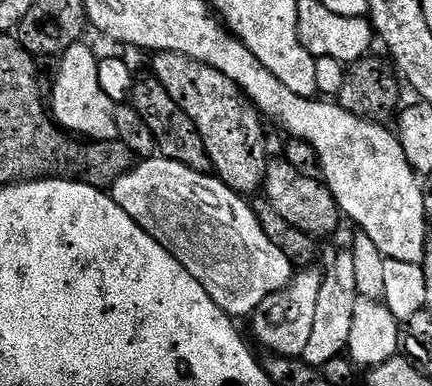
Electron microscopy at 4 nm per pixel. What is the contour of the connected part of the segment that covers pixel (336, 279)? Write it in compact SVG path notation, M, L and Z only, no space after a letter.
M342 250L330 265L325 265L322 273L322 285L316 302L316 318L312 325L312 335L310 335L308 346L304 346L304 354L300 358L303 365L310 367L311 364L314 370L320 370L328 362L332 362L332 358L343 355L349 349L352 313L356 310L356 302L359 299L352 254L349 250Z

